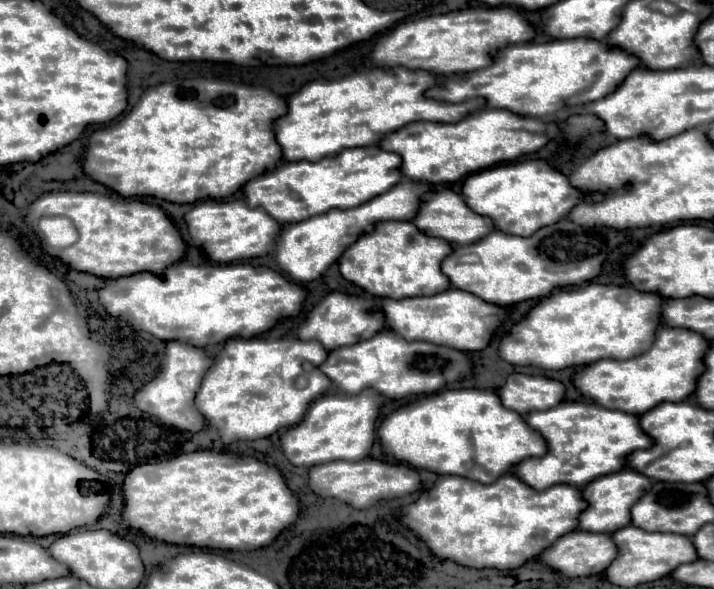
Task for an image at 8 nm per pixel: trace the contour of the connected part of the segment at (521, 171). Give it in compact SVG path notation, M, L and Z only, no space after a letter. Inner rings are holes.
M524 160L500 164L468 176L464 182L464 200L478 214L490 216L498 230L508 230L508 234L534 234L536 230L566 218L580 202L604 200L604 194L574 188L568 176L556 170L548 160Z

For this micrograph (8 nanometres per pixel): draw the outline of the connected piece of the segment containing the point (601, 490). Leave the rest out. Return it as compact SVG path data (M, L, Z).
M624 468L616 474L608 474L608 478L598 478L596 482L590 482L588 486L582 488L582 496L588 500L588 510L584 510L580 514L580 528L588 530L588 532L616 532L624 526L630 524L630 508L652 488L650 478L646 478L644 474L632 470L632 468Z

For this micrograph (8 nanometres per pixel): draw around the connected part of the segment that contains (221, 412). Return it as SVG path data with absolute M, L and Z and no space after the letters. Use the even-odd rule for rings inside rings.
M232 338L224 344L222 352L214 356L214 366L204 376L204 382L196 394L196 408L208 418L210 426L216 428L224 440L224 444L236 440L258 440L272 436L282 428L290 428L304 416L306 408L312 400L322 396L330 386L330 378L320 374L318 366L328 358L328 352L320 342L304 342L298 338L278 338L278 340L262 340L262 338ZM304 364L312 364L316 368L306 370Z

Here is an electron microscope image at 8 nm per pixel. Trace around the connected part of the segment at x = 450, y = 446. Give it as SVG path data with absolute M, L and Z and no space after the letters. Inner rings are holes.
M444 390L424 396L386 416L380 424L378 436L386 454L394 456L398 462L408 462L410 466L438 474L456 474L482 484L496 482L500 476L508 474L512 466L532 456L544 456L548 450L544 438L526 424L524 416L502 406L496 390Z

